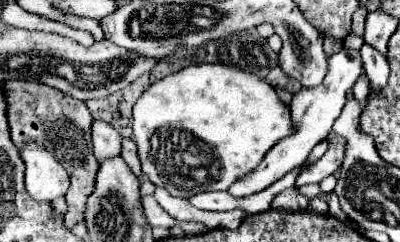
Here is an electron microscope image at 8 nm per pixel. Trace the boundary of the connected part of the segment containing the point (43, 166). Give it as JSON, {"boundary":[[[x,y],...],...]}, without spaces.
{"boundary":[[[27,143],[21,151],[25,161],[25,187],[35,201],[53,201],[67,195],[69,175],[53,159],[49,151],[35,143]]]}

